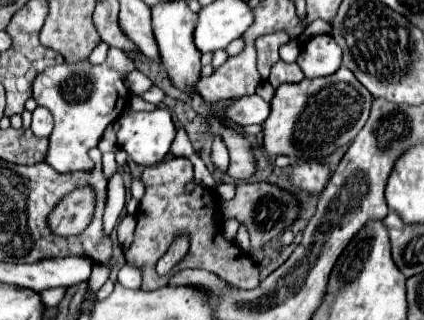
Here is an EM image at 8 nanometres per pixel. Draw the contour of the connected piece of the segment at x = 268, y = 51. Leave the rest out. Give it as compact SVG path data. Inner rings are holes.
M278 31L272 35L264 35L256 41L256 49L258 49L258 71L262 75L262 79L268 79L268 73L272 69L272 65L280 59L278 57L278 49L282 43L286 43L290 37L286 31Z

